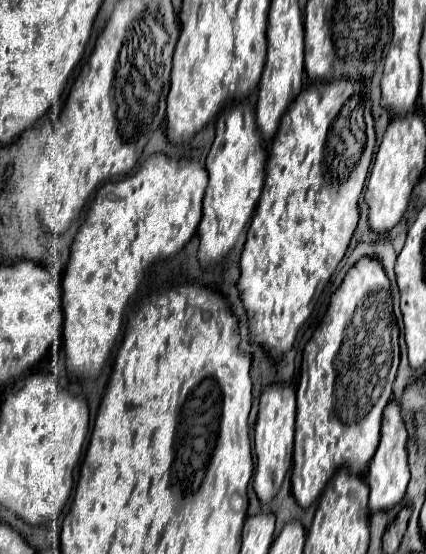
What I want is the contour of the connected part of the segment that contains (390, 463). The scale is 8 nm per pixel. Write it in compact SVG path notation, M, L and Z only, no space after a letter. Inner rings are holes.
M390 401L384 409L382 415L382 437L380 437L380 445L368 465L368 485L370 485L370 499L368 499L368 509L374 511L382 511L382 509L390 509L396 503L400 503L400 499L406 493L406 485L410 479L410 471L408 471L408 453L406 453L406 445L408 445L408 433L400 415L400 405L396 401Z

